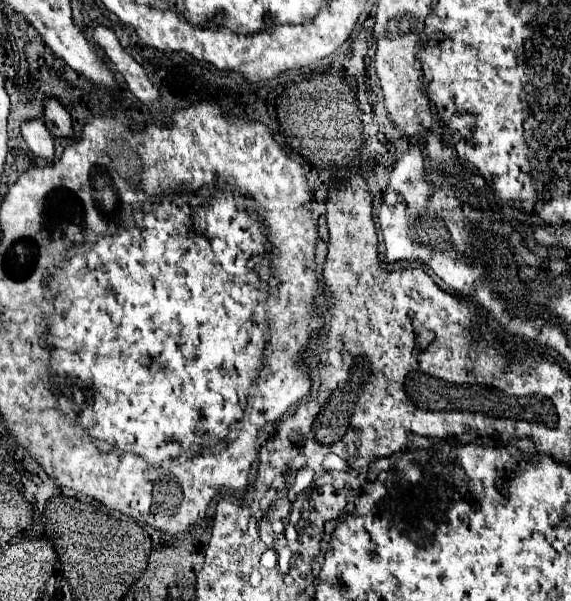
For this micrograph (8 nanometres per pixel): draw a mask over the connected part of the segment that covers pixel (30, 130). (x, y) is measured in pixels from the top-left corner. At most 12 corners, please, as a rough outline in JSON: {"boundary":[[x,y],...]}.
{"boundary":[[40,119],[20,129],[36,157],[54,159],[52,135]]}

